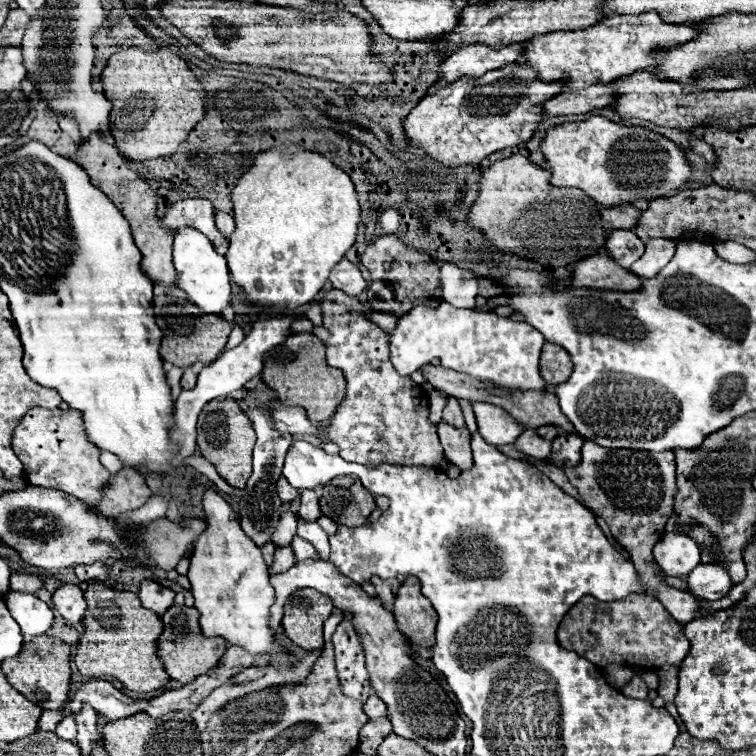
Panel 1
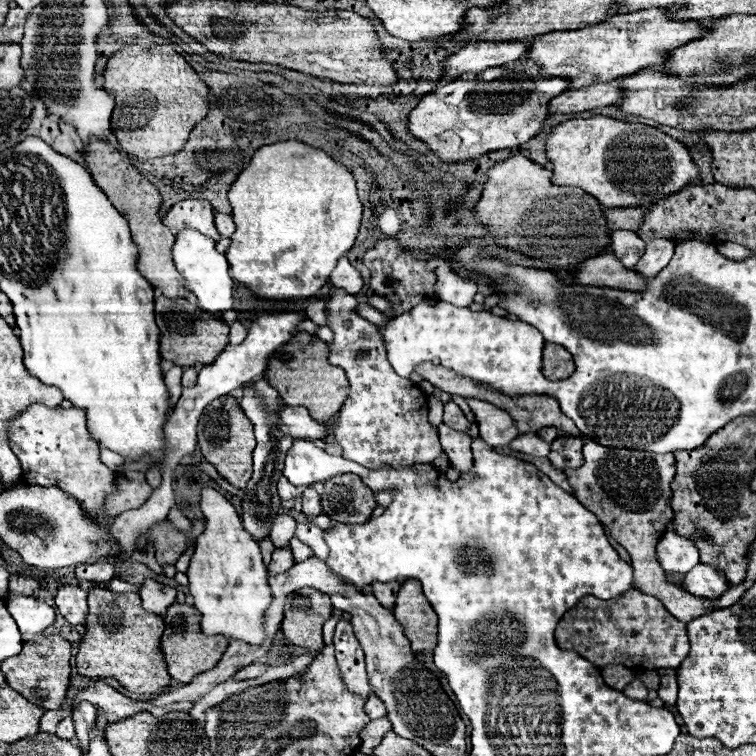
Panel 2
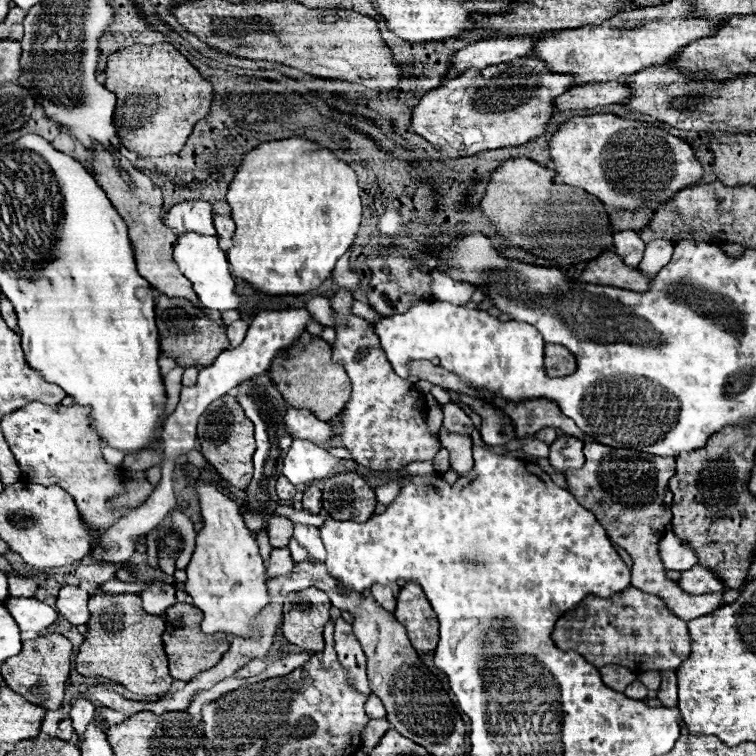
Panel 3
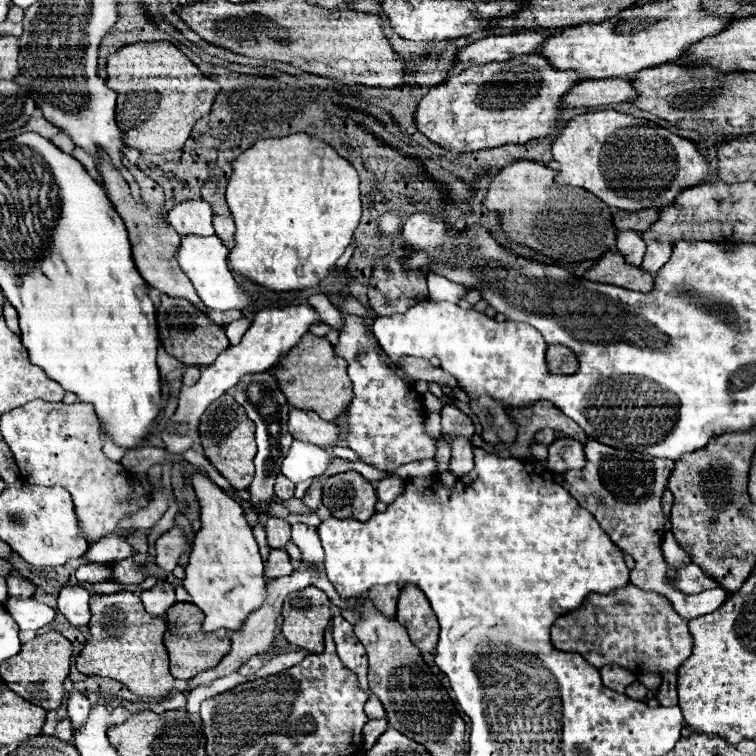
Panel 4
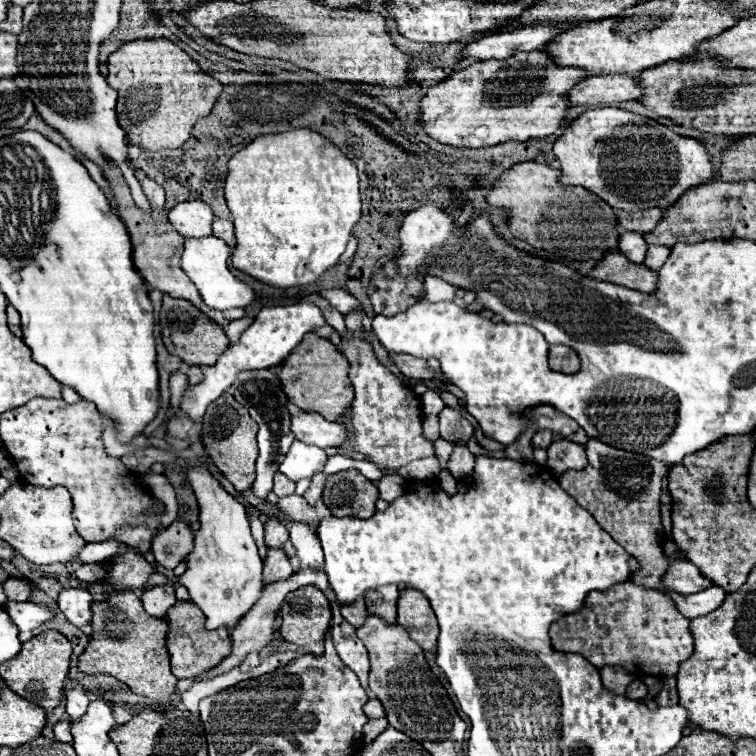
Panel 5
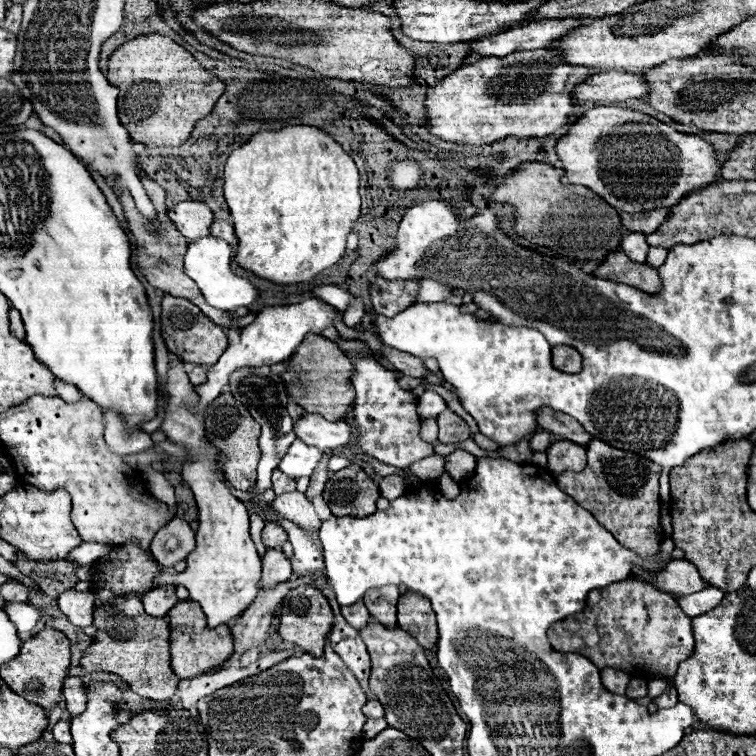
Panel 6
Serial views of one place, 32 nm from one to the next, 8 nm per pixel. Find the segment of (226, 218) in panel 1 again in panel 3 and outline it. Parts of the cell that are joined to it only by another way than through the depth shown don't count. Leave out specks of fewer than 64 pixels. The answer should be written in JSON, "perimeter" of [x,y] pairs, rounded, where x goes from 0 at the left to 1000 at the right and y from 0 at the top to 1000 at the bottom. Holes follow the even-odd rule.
{"perimeter":[[[286,283],[283,286],[283,302],[286,302],[286,310],[291,317],[304,317],[310,312],[310,294],[304,286]]]}

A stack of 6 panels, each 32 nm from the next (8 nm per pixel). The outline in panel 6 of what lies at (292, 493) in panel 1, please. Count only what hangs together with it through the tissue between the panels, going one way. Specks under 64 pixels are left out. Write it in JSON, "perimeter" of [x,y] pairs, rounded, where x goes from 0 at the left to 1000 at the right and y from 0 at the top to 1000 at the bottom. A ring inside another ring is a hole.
{"perimeter":[[[365,622],[365,624],[360,627],[360,646],[362,646],[362,651],[365,651],[365,653],[386,651],[386,648],[392,648],[392,635],[389,635],[389,632],[384,632],[384,630],[378,630],[376,624]]]}

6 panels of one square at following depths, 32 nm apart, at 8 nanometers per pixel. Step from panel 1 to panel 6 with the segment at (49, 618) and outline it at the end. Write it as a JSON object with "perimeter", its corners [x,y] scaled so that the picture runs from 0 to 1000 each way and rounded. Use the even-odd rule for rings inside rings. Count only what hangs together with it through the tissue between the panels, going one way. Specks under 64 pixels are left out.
{"perimeter":[[[8,799],[5,810],[13,815],[16,825],[21,825],[24,836],[42,833],[48,828],[48,823],[56,817],[56,812],[40,799]]]}

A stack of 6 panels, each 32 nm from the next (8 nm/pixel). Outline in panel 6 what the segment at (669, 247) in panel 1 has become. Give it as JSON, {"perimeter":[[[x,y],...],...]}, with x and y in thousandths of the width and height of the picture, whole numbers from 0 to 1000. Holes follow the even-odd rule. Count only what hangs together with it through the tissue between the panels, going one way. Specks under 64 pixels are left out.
{"perimeter":[[[860,328],[857,341],[854,341],[854,349],[860,349],[862,354],[873,354],[878,349],[878,344],[881,344],[881,336],[884,333],[878,328]]]}

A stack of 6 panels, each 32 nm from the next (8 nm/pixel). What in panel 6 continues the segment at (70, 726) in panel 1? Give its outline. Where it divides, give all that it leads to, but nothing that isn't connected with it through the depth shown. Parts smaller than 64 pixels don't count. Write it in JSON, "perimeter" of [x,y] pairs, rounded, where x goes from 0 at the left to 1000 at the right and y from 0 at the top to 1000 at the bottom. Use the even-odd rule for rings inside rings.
{"perimeter":[[[87,952],[71,958],[69,963],[69,971],[71,971],[71,979],[79,981],[79,984],[95,984],[95,974],[93,974],[93,958]]]}

